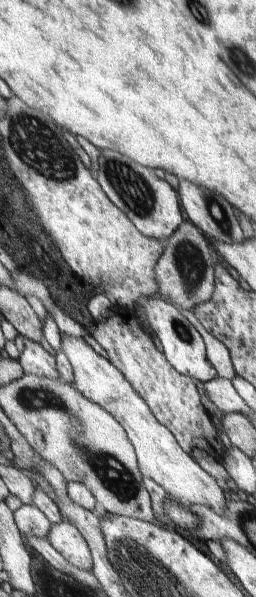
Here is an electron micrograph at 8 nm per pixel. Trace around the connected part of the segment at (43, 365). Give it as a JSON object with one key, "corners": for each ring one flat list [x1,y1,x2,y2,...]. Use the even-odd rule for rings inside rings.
{"corners":[[24,337,23,339,25,340,23,342,25,348,23,353,17,356,17,359,22,364,25,374,37,374,62,380,55,356,50,355,50,352,46,348,42,348,38,342]]}

